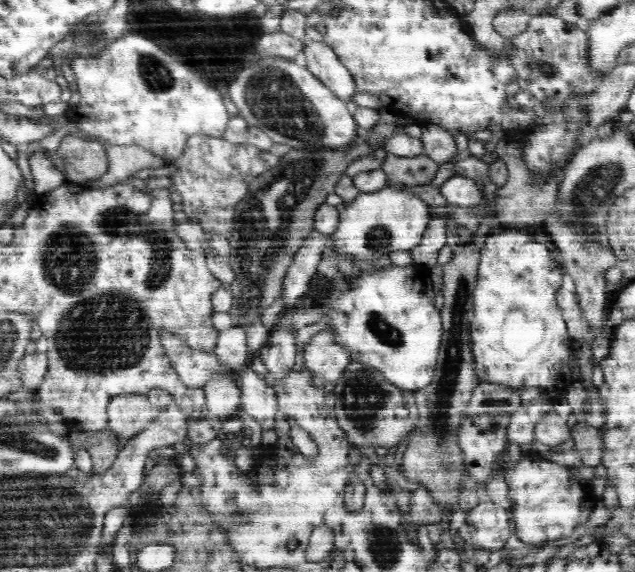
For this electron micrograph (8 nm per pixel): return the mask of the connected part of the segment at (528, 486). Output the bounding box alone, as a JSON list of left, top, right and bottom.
[503,455,599,543]

